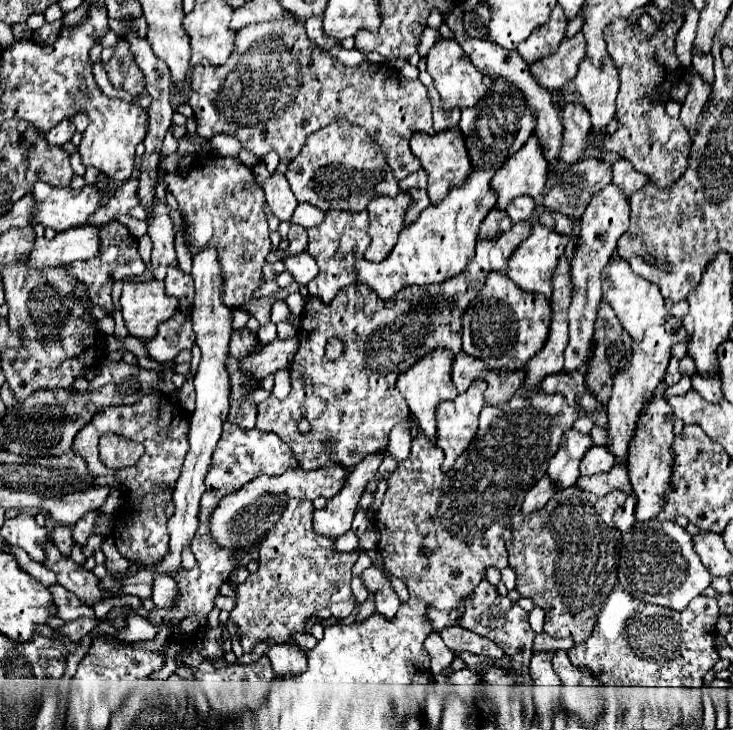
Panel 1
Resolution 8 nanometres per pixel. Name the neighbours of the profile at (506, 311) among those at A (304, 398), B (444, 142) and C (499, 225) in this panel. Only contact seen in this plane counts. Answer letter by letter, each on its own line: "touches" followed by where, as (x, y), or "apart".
A: touches (465, 312)
B: apart
C: apart

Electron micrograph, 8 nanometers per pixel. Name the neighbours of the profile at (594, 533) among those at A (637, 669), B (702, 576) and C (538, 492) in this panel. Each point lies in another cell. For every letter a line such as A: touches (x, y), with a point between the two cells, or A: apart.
A: touches (598, 615)
B: touches (619, 558)
C: touches (541, 508)

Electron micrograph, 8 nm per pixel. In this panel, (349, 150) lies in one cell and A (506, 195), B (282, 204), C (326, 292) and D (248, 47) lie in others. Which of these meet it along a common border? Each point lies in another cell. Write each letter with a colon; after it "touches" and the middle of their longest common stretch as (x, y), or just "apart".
A: apart
B: touches (291, 189)
C: touches (345, 210)
D: touches (367, 133)

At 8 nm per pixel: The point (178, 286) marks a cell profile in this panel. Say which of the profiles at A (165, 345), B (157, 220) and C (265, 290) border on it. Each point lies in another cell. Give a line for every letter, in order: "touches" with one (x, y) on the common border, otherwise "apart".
A: touches (186, 300)
B: touches (166, 270)
C: apart

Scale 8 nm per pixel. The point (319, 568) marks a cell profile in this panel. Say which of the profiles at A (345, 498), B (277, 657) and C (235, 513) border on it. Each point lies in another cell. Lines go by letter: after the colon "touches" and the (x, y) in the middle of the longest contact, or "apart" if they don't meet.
A: touches (315, 530)
B: touches (284, 644)
C: touches (285, 508)

